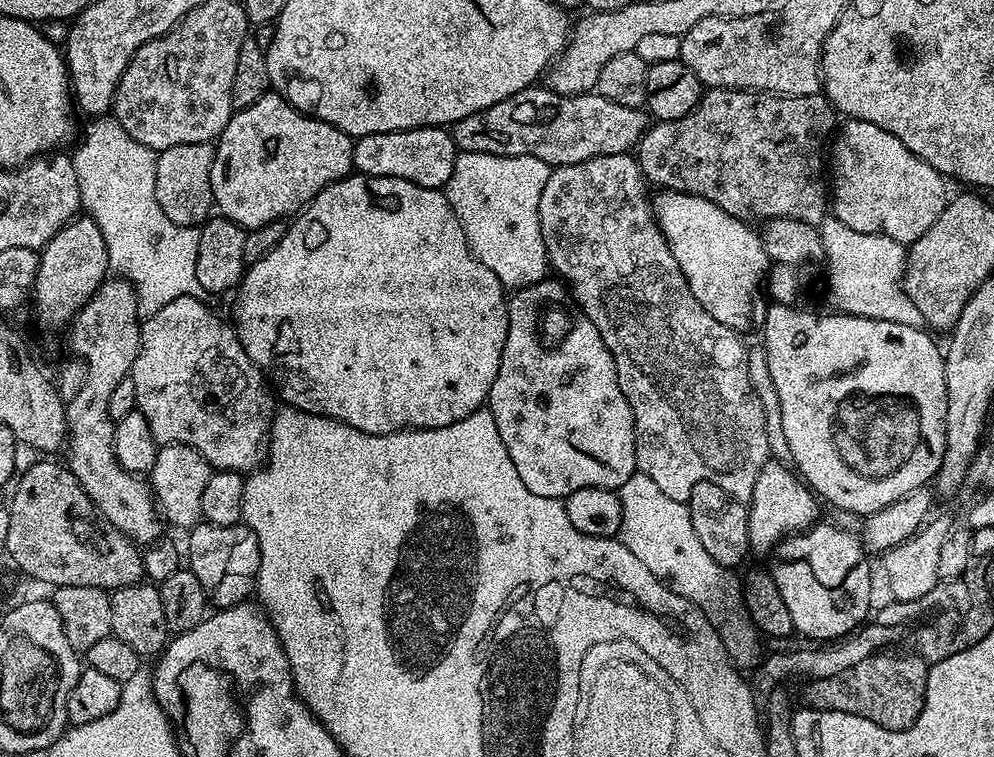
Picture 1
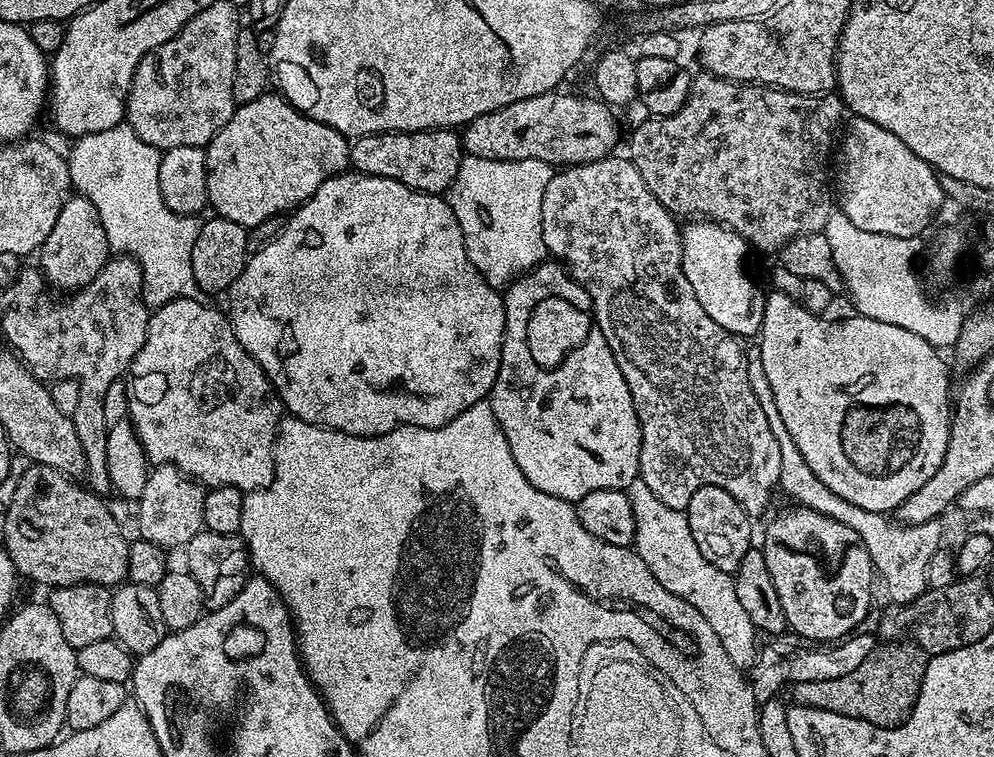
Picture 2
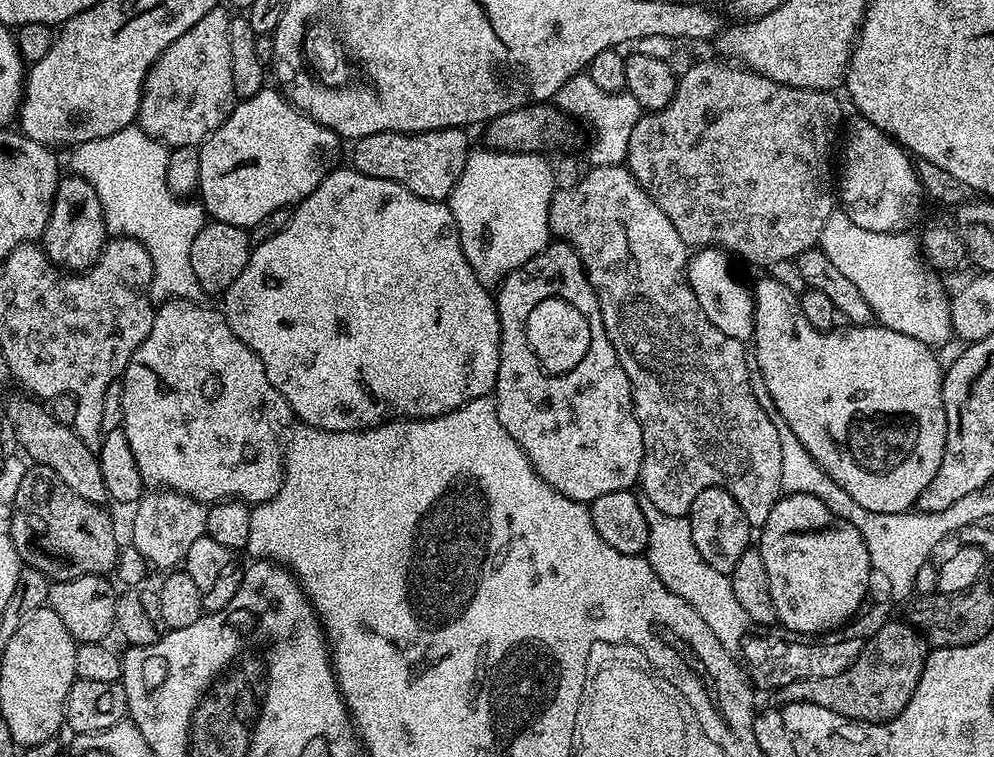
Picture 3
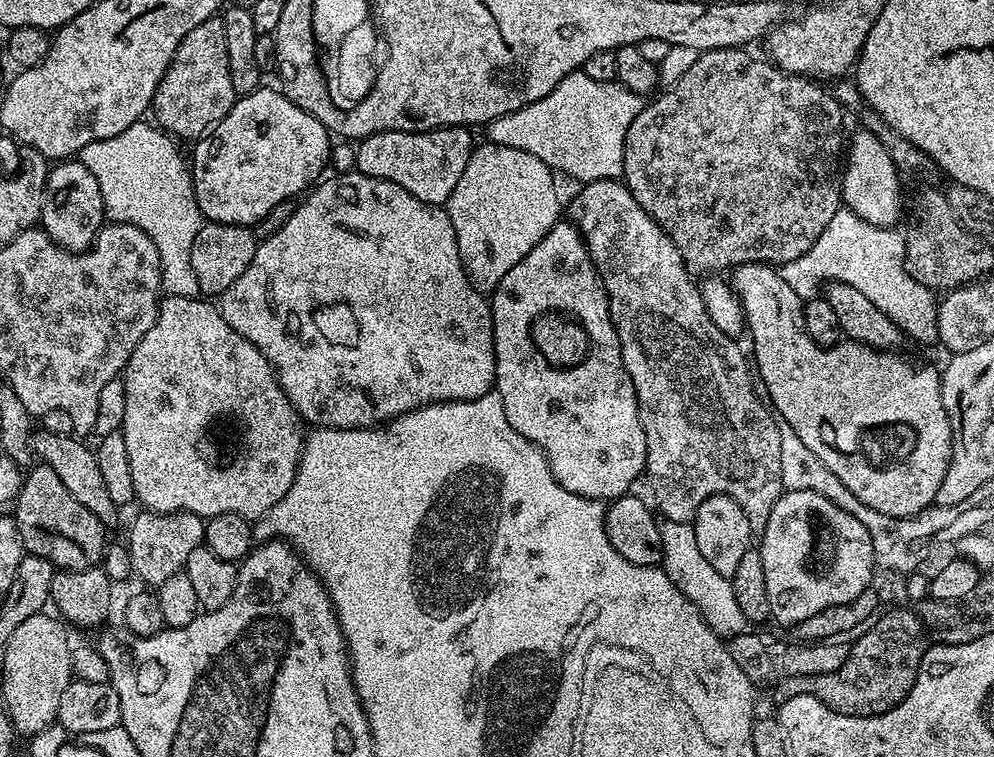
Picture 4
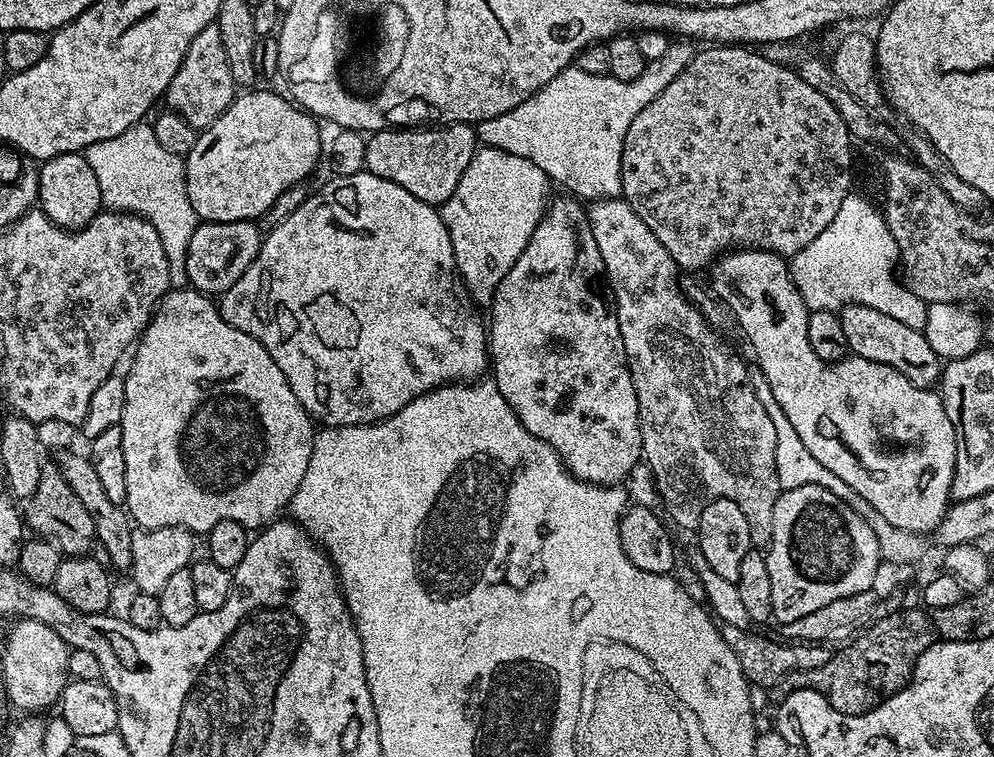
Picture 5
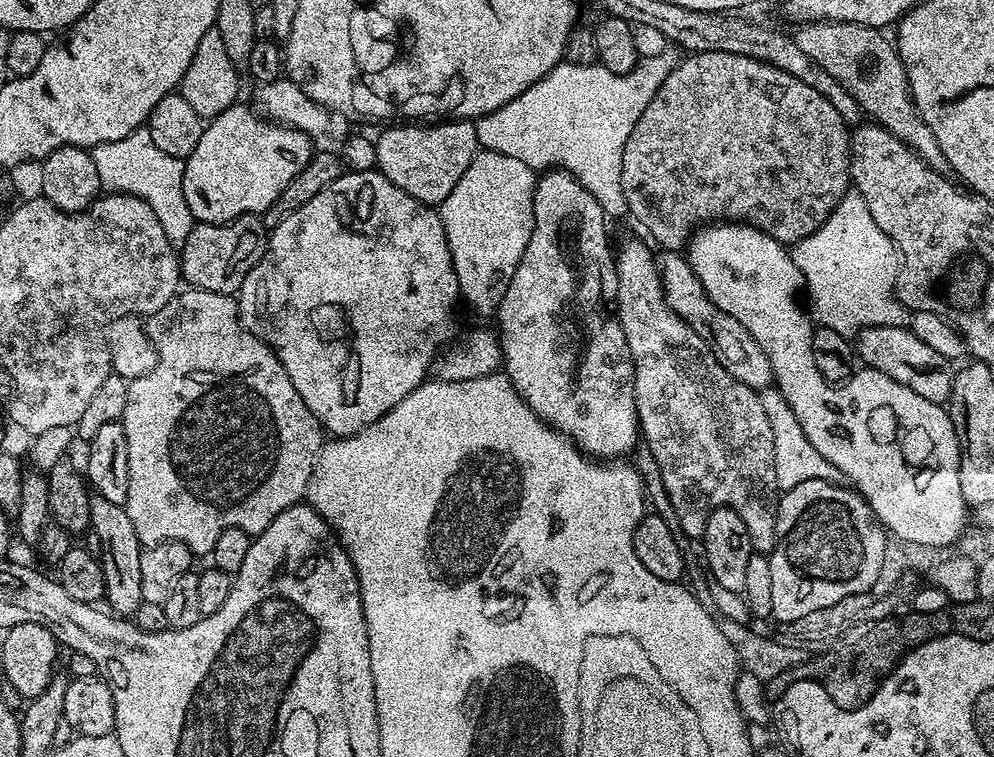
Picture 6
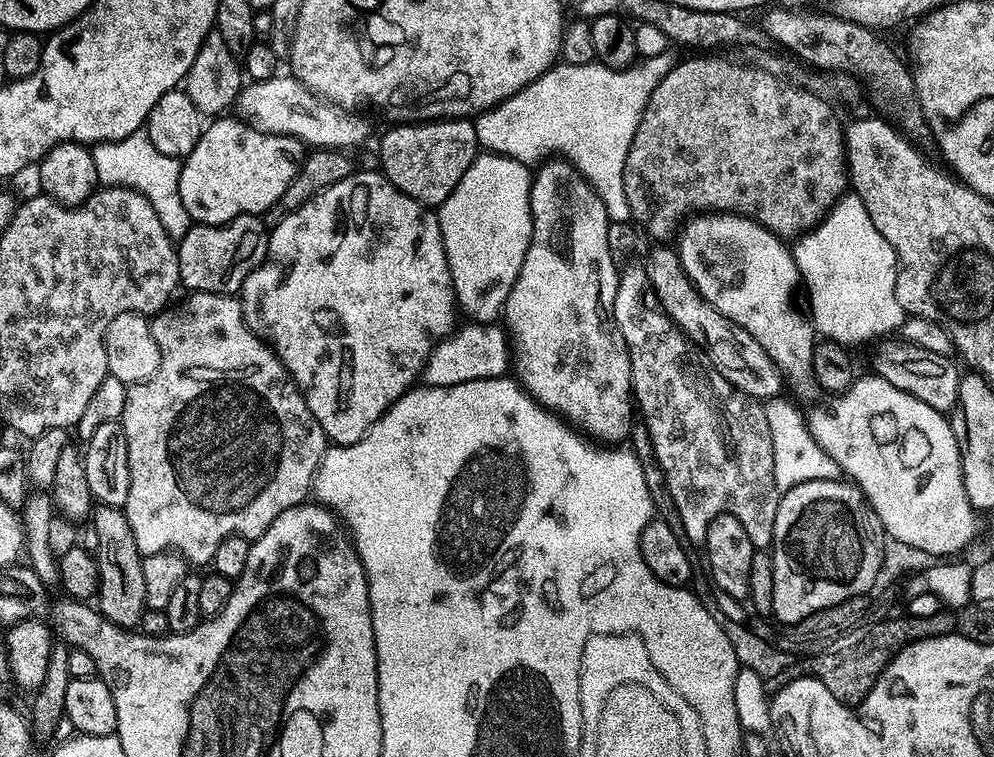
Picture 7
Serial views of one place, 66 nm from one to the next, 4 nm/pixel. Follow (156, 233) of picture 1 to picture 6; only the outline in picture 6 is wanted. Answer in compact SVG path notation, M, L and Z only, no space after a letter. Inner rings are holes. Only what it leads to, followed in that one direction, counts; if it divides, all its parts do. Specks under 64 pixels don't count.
M147 126L137 128L126 138L118 138L118 142L97 144L95 148L91 149L91 153L94 170L98 170L101 189L112 194L133 196L142 202L146 202L146 206L150 206L150 210L154 210L158 222L162 222L162 230L166 230L166 238L169 242L173 246L182 246L186 242L186 238L192 233L194 221L190 214L190 206L186 206L184 161L178 158L170 158L170 154L158 150L158 146L154 146L154 138L150 138L150 130Z

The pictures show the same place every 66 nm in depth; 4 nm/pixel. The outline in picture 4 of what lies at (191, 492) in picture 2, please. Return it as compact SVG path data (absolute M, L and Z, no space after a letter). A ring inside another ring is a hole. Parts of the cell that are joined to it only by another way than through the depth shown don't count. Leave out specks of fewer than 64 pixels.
M147 510L138 515L126 539L132 571L148 586L158 586L183 569L190 554L203 545L205 528L203 517L189 512L155 513Z

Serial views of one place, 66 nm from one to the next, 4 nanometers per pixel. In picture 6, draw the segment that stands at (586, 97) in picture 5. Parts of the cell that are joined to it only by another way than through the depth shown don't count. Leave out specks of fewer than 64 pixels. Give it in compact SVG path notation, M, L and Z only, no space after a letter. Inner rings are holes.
M669 46L655 58L640 58L634 70L626 74L614 74L598 62L590 66L574 66L567 62L556 64L550 74L534 82L534 86L518 94L518 98L475 121L477 145L485 152L518 158L518 162L526 162L526 166L534 170L569 172L579 184L586 186L590 194L594 194L594 198L598 198L598 206L602 206L605 217L627 217L628 207L622 194L622 150L626 150L626 138L630 138L630 130L634 130L638 118L642 118L642 110L650 106L650 98L658 94L658 86L674 74L681 59L681 49Z

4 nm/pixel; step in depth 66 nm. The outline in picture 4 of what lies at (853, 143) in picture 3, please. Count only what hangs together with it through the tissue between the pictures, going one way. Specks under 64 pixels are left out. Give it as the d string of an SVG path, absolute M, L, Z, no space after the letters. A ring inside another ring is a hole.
M857 129L856 134L849 137L844 154L844 165L841 173L841 201L843 205L858 214L863 221L870 222L871 225L880 227L893 227L897 218L902 214L904 201L902 202L902 177L894 166L893 159L886 152L878 138L872 132L864 129Z

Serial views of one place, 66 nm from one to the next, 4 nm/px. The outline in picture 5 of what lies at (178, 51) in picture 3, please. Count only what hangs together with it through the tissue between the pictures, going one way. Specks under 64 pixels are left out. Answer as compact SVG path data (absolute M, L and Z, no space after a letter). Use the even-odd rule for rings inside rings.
M211 24L190 42L190 50L186 50L186 58L182 58L182 66L178 66L178 74L164 91L162 100L171 111L176 112L190 126L198 130L208 128L223 114L238 95L238 86L230 74L230 62L226 62L226 50L222 46L222 34L218 34L218 26Z

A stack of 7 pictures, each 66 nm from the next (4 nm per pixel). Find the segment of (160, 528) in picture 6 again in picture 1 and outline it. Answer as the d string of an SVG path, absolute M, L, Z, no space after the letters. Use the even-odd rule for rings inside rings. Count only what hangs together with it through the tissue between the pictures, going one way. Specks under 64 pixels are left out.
M195 296L174 298L174 302L169 302L167 306L162 306L162 310L158 310L158 314L147 317L141 323L140 349L138 350L138 358L134 358L130 373L134 382L136 411L143 414L146 422L150 424L150 434L156 439L157 445L184 444L186 447L190 447L200 453L213 469L221 472L248 474L261 467L262 457L266 452L266 441L268 432L272 428L272 418L274 415L274 407L272 408L273 393L266 387L265 377L260 369L256 367L253 360L248 357L242 342L236 337L235 327L227 319L224 321L218 313L211 312L202 301L203 299Z

